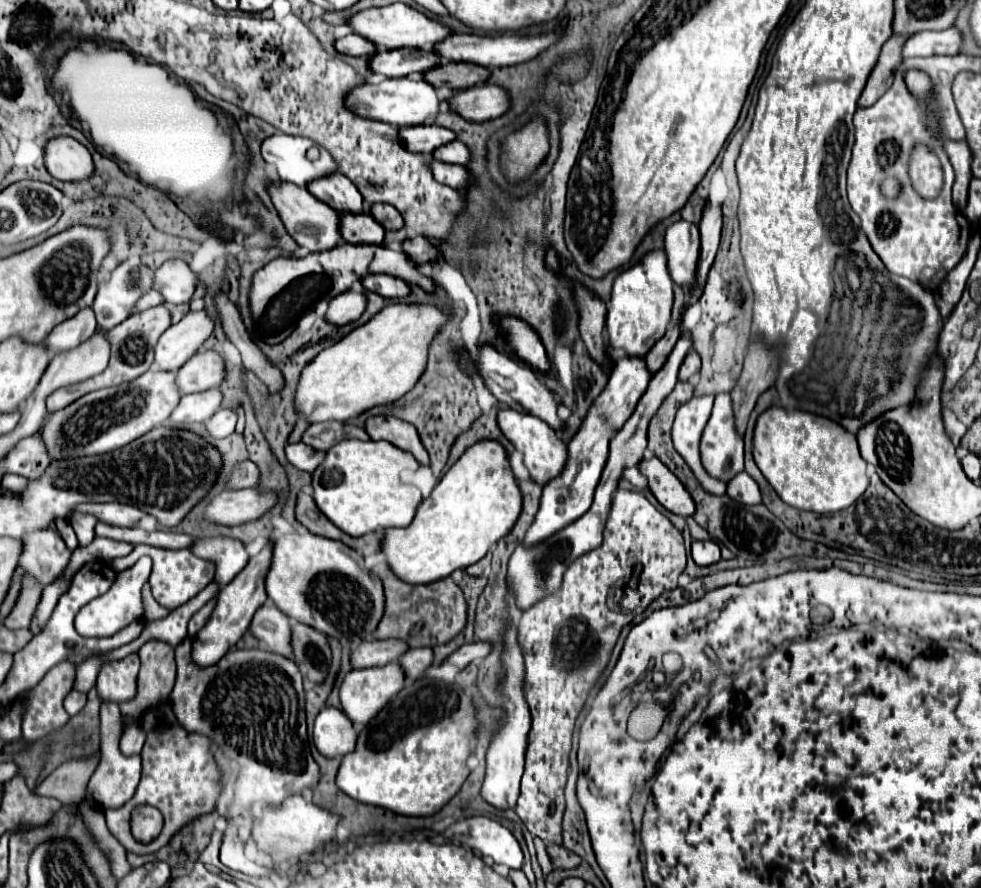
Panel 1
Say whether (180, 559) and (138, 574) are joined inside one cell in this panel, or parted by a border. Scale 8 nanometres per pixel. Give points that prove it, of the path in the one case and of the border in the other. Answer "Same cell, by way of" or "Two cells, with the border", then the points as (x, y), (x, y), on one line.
Two cells, with the border (117, 573), (131, 568), (140, 558), (147, 556), (152, 561), (149, 581)

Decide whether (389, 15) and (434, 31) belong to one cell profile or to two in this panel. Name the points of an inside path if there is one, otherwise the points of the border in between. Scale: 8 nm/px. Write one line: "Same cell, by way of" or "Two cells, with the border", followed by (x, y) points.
Same cell, by way of (411, 24)

